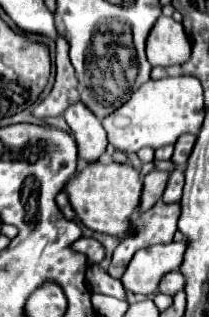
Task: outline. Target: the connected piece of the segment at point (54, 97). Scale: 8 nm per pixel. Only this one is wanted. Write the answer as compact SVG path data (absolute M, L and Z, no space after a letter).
M57 38L57 58L55 58L55 86L51 94L33 110L35 118L45 118L43 114L61 116L69 106L79 102L79 90L77 90L77 78L75 70L69 60L69 46L63 38Z

